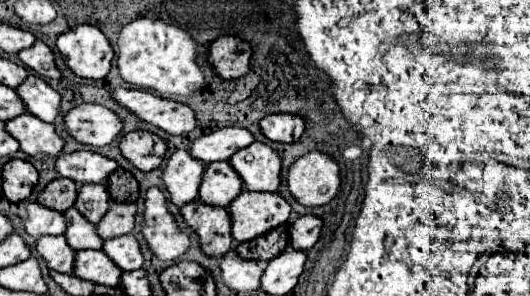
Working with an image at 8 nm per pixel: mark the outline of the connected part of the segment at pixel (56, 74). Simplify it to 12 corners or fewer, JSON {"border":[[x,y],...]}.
{"border":[[41,40],[17,56],[41,78],[61,78],[53,52]]}

